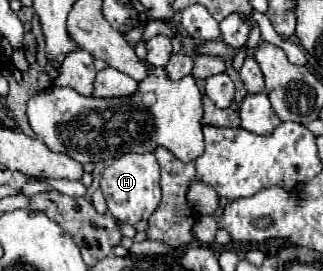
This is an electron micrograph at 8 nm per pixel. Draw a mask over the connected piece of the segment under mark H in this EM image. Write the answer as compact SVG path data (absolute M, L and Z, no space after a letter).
M153 152L143 154L123 154L115 158L101 176L101 190L107 202L109 212L121 224L135 226L139 220L149 220L149 216L157 210L161 202L161 188L159 188L159 164Z

